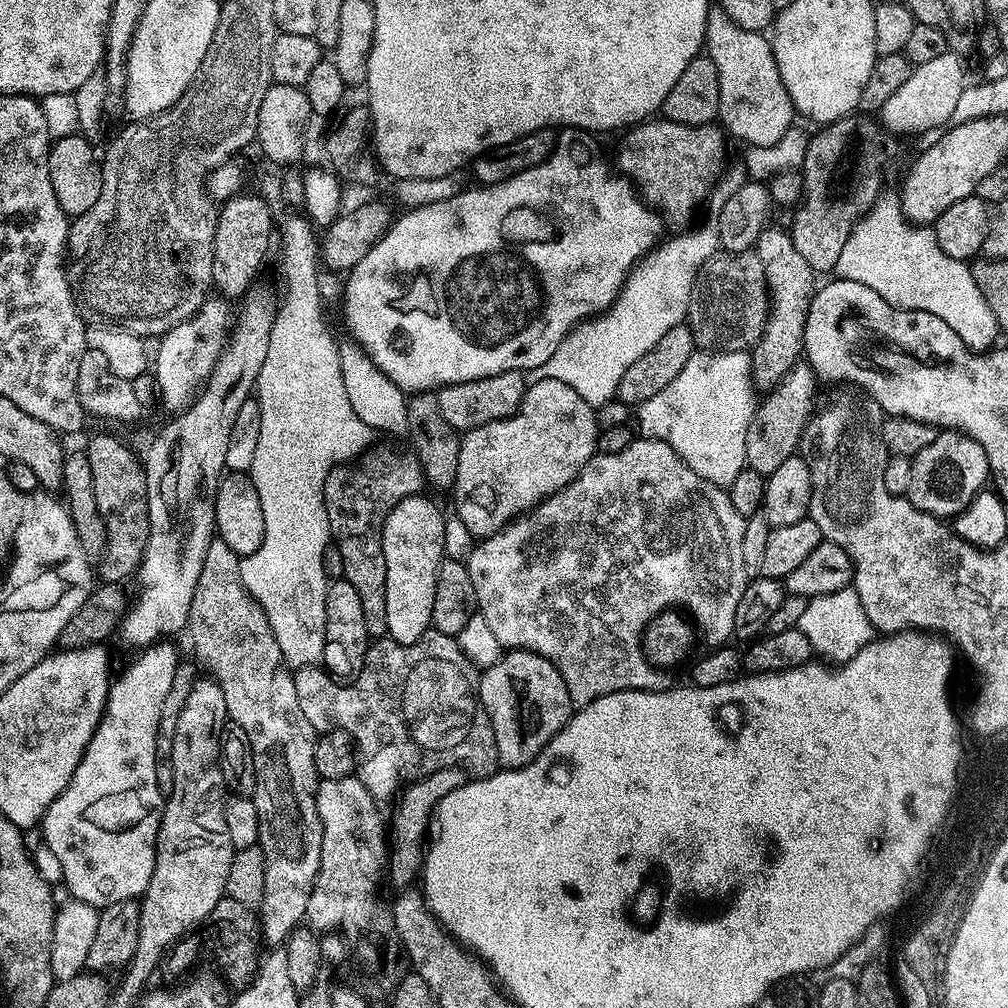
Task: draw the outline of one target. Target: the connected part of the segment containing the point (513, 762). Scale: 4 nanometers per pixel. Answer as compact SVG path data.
M508 650L478 676L480 705L492 723L498 758L504 768L521 768L568 725L574 705L556 667L536 652Z

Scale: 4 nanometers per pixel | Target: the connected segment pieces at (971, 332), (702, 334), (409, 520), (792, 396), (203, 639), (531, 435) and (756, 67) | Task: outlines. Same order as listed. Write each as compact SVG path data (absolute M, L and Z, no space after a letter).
M895 191L882 192L875 207L857 224L846 240L846 247L838 258L834 272L839 279L870 286L874 294L886 298L886 302L896 308L909 308L911 312L925 312L934 314L934 318L942 318L942 322L946 322L946 326L950 326L950 330L954 330L954 334L958 334L958 338L962 338L962 342L972 352L983 354L997 343L998 329L994 310L990 310L971 267L965 261L950 258L950 254L938 246L936 233L931 227L909 221L904 215L904 209L900 207L900 198Z
M755 251L717 254L704 265L686 323L696 336L697 349L709 352L745 352L764 334L770 311L770 291L764 267Z
M417 494L415 496L407 496L402 498L402 502L398 502L390 510L390 514L382 521L380 529L380 541L382 542L382 554L384 555L384 565L386 566L386 626L388 627L388 636L395 640L397 644L413 644L418 642L418 638L429 631L432 622L432 611L434 610L434 586L436 585L436 575L438 574L438 566L440 561L445 559L444 552L444 516L440 513L440 508L432 500L427 500L427 495Z
M799 360L767 391L746 431L746 465L767 476L778 470L787 458L797 453L800 440L816 410L816 384L818 377L807 361Z
M219 538L212 539L206 550L206 559L202 562L202 574L198 574L198 586L194 586L194 602L190 602L186 636L192 639L195 659L204 660L212 671L209 673L220 683L229 721L242 726L250 742L256 775L256 793L252 795L252 801L258 810L258 843L266 858L266 890L258 909L260 934L265 945L280 946L306 917L312 883L320 865L322 824L316 809L318 777L314 770L314 746L318 733L314 726L310 726L306 714L302 714L302 706L298 706L293 673L284 663L284 655L269 628L268 619L244 589L240 561L241 557L236 556L226 542Z
M546 378L544 380L532 380L525 387L524 397L520 403L520 408L513 416L507 416L501 420L494 422L486 422L486 426L478 426L470 431L463 433L460 441L460 449L458 450L458 474L456 482L450 489L450 495L456 499L456 516L464 523L464 528L470 535L476 536L472 538L483 538L485 536L493 536L498 529L504 527L518 516L523 516L529 510L536 507L541 500L546 500L553 496L555 492L561 490L572 481L575 476L581 472L586 466L586 462L597 455L596 437L598 429L596 427L596 408L586 402L586 398L582 398L576 390L570 390L570 386L566 386L566 382L558 382L558 378Z
M716 6L708 14L704 48L714 66L718 66L718 120L723 131L729 137L737 136L744 146L774 146L786 134L786 130L793 127L794 109L790 94L778 74L776 59L771 55L771 39L762 38L759 32L742 30L742 26L734 23L723 8Z

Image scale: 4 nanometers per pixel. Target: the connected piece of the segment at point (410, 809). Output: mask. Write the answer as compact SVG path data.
M463 766L443 768L431 772L429 776L421 776L420 779L411 781L399 793L395 801L396 809L392 812L392 820L390 816L390 827L386 832L386 843L390 849L390 876L392 872L396 880L412 880L415 876L417 879L422 853L426 848L428 825L432 823L432 813L435 812L438 802L442 802L442 798L450 794L450 790L458 790L458 786L468 783L469 779L470 773Z

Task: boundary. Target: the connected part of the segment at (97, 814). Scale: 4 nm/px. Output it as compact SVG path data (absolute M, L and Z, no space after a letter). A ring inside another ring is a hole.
M163 640L156 641L152 645L147 645L140 653L142 653L120 677L113 679L108 685L108 697L104 702L104 716L100 720L100 725L94 730L94 734L90 738L90 746L86 750L86 754L82 758L82 762L78 762L78 770L74 770L74 778L70 778L70 782L66 786L66 790L62 790L62 794L58 794L58 798L54 798L54 802L46 810L42 821L42 829L44 828L44 840L48 843L48 848L52 851L54 859L60 863L60 872L62 883L68 888L71 899L81 900L89 904L90 907L97 910L109 908L114 902L126 902L127 900L136 900L143 896L146 886L150 882L150 874L154 874L154 858L156 857L156 835L160 829L160 819L164 813L165 797L158 790L158 774L156 773L156 739L158 738L158 730L160 729L160 719L162 719L162 705L166 702L166 694L170 694L170 686L174 686L174 674L177 673L177 666L182 662L181 656L173 641Z

